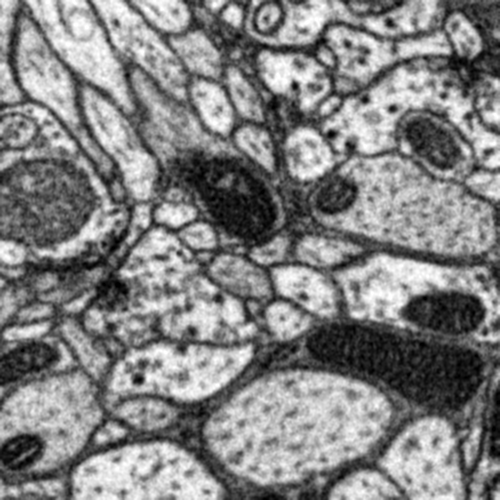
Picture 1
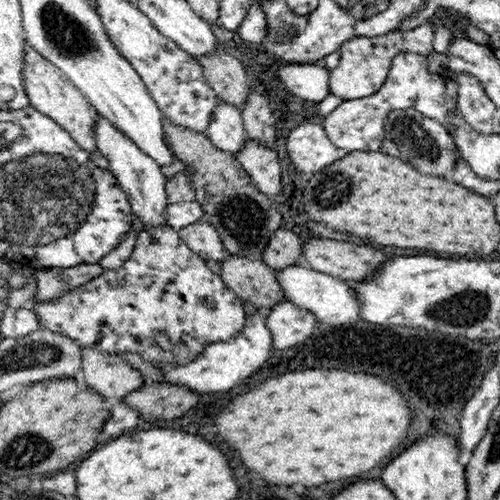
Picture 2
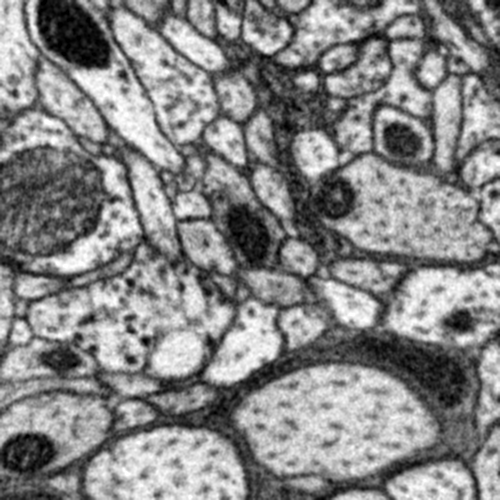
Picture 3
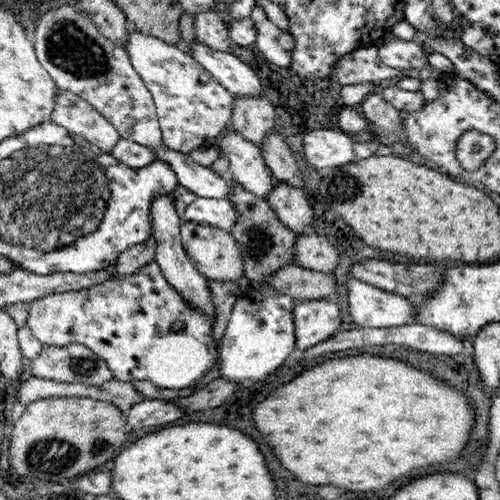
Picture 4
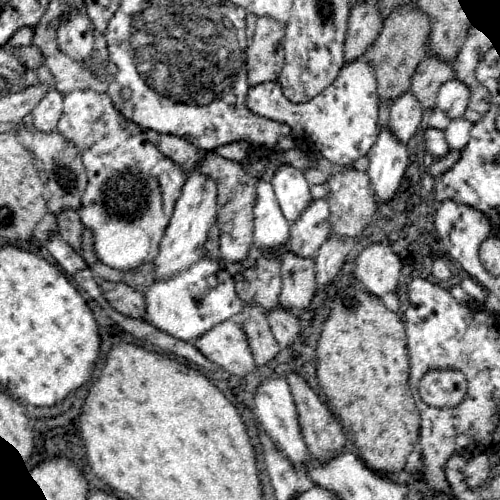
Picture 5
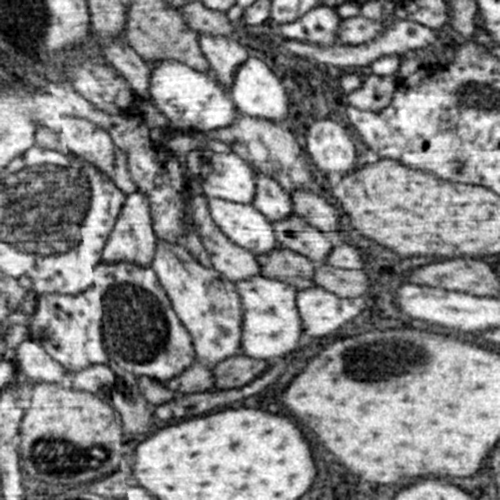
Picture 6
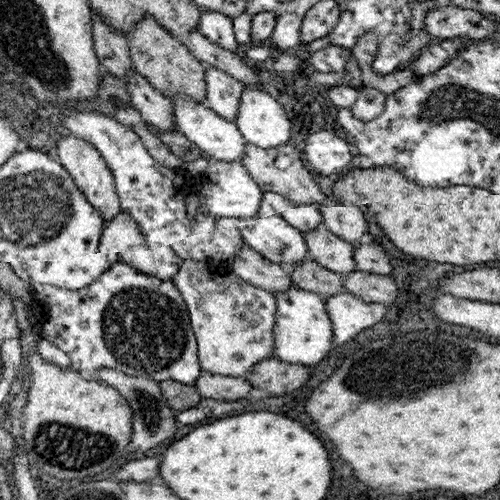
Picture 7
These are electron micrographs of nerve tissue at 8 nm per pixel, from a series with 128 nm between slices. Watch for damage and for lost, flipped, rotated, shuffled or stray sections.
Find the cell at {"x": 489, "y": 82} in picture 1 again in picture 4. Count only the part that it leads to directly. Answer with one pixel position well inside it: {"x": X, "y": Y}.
{"x": 432, "y": 133}

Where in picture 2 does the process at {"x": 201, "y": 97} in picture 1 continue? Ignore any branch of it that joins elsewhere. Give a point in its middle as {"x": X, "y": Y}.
{"x": 225, "y": 131}

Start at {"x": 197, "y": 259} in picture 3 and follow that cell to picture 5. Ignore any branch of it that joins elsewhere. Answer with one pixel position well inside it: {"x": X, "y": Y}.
{"x": 237, "y": 190}

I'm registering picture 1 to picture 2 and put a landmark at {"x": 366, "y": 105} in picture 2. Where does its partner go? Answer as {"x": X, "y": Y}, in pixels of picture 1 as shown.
{"x": 370, "y": 105}

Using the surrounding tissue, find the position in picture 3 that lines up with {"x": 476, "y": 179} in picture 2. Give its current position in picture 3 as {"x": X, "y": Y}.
{"x": 467, "y": 179}

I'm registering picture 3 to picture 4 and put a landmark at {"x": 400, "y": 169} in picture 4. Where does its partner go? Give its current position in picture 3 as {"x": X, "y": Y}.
{"x": 388, "y": 172}

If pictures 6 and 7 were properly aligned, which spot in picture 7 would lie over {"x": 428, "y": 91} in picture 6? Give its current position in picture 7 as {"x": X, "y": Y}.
{"x": 423, "y": 99}

